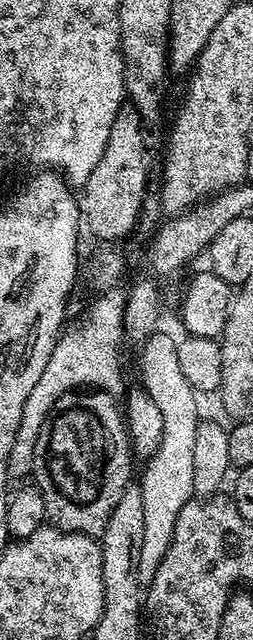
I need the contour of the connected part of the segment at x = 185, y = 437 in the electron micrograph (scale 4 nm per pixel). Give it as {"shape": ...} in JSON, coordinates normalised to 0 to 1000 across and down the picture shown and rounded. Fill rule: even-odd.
{"shape":[[[609,519],[553,542],[569,614],[589,616],[597,625],[628,631],[628,644],[644,644],[644,688],[601,716],[569,723],[573,736],[561,738],[549,755],[565,775],[565,850],[549,856],[542,900],[573,913],[613,900],[644,869],[660,869],[708,800],[723,800],[731,789],[767,777],[771,675],[787,658],[783,617],[708,581],[700,534],[676,523],[636,520]]]}

